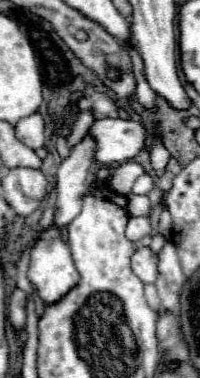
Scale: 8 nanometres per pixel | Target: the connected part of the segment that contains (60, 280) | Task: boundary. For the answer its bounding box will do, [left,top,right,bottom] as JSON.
[29,225,79,303]

